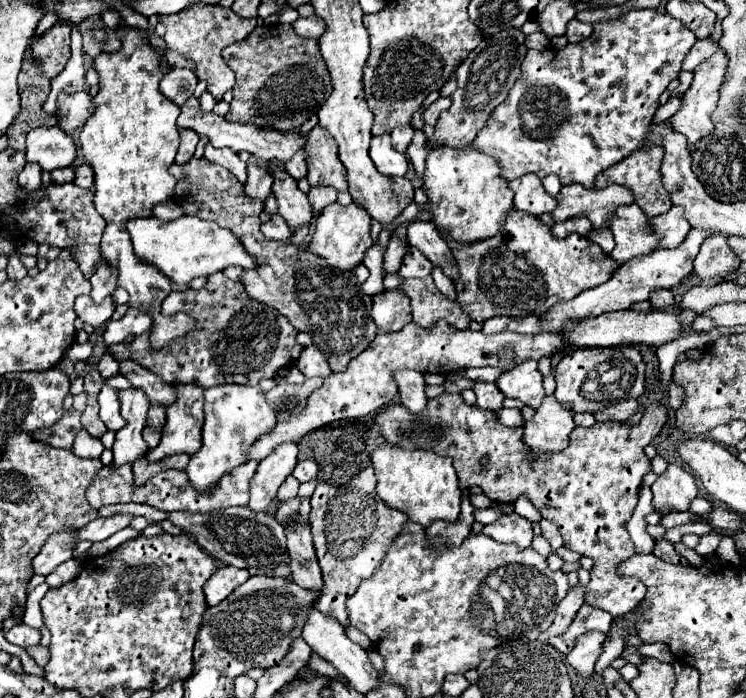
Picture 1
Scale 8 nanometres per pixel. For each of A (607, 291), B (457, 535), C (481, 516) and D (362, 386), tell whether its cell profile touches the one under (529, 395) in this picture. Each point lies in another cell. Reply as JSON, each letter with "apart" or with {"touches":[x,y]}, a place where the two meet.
{"A":"apart","B":"apart","C":"apart","D":{"touches":[521,363]}}

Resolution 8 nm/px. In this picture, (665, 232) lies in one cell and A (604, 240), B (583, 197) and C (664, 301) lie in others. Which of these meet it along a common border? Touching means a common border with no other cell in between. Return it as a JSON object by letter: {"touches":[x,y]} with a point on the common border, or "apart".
{"A":"apart","B":"apart","C":"apart"}

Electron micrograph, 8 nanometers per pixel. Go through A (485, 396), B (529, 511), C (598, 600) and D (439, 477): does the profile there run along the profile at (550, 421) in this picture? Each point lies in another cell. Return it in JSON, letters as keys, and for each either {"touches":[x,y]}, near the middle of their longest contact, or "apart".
{"A":"apart","B":"apart","C":{"touches":[546,452]},"D":"apart"}

